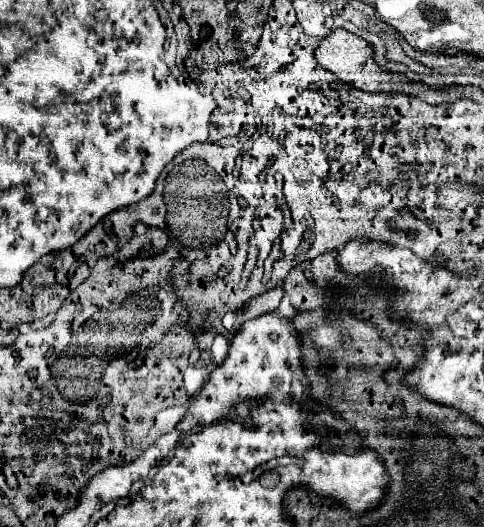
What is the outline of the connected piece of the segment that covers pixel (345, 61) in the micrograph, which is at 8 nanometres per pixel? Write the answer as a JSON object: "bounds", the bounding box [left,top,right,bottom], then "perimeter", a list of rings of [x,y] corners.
{"bounds":[316,28,412,94],"perimeter":[[[338,28],[338,30],[330,32],[326,38],[322,38],[320,46],[316,48],[316,58],[326,70],[332,70],[338,76],[338,80],[342,80],[358,90],[366,90],[366,92],[392,92],[394,90],[394,92],[412,94],[412,82],[398,80],[396,74],[384,72],[374,60],[372,46],[366,40],[346,32],[344,28]]]}

